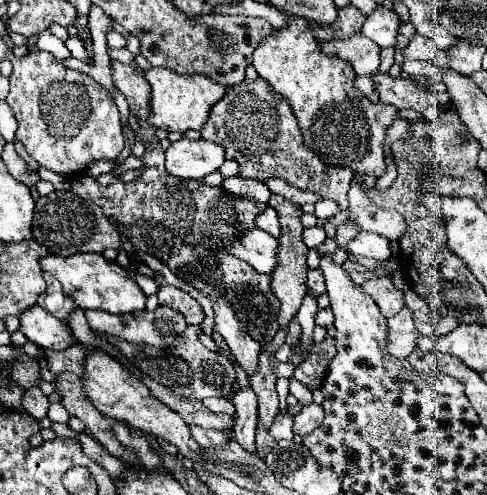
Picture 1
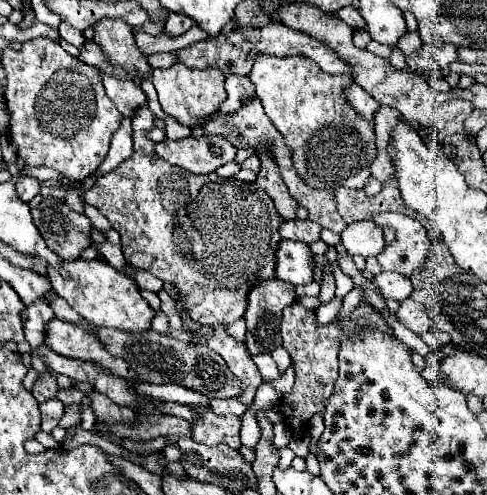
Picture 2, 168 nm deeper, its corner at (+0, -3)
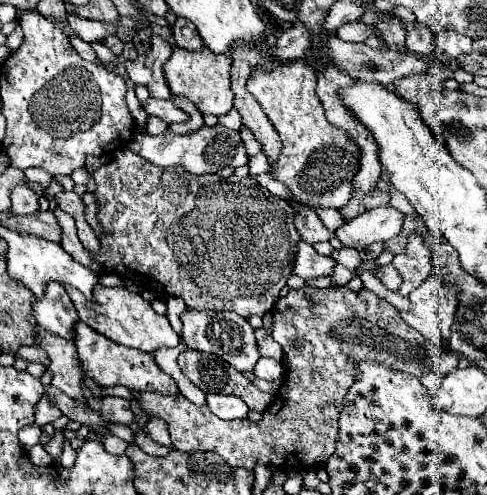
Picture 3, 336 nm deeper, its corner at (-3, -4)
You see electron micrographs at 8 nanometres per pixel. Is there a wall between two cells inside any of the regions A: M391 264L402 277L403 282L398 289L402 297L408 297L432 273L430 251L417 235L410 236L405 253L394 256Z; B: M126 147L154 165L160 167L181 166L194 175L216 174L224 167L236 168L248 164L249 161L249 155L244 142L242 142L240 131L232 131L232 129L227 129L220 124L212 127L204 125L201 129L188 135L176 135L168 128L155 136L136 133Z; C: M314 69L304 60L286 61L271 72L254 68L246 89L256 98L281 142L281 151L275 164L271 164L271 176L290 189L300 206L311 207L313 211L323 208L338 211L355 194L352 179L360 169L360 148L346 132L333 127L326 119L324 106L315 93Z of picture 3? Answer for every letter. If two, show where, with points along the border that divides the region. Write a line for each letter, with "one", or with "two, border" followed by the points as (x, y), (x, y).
A: one
B: one
C: one

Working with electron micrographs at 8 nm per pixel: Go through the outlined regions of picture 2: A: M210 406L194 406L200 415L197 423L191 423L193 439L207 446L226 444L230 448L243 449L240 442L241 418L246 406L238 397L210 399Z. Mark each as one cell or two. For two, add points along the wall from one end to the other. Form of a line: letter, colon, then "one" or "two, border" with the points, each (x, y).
A: two, border (209, 406), (212, 411), (219, 415), (235, 414), (241, 417)

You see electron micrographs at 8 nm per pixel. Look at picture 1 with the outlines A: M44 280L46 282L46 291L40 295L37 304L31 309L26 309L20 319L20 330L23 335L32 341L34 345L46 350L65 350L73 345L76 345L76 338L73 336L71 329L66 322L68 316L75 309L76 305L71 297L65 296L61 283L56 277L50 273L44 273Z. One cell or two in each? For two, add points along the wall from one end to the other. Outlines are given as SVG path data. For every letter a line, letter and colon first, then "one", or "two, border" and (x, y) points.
A: two, border (37, 304), (51, 313), (65, 322)

